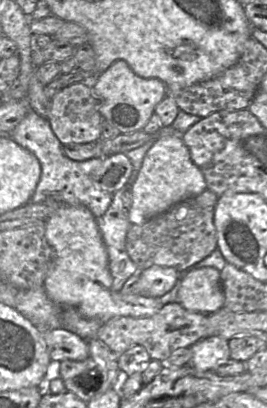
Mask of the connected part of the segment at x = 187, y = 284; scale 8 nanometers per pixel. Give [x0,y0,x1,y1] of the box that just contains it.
[177,267,224,314]

